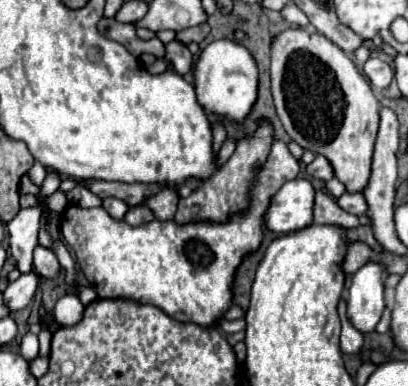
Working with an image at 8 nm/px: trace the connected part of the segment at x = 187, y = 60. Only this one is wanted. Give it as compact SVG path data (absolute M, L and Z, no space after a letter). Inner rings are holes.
M173 40L167 44L167 60L173 64L173 70L177 74L189 74L193 70L193 56L187 50L185 44Z

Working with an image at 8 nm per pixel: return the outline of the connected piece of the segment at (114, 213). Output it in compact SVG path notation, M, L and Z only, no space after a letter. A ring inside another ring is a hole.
M105 198L101 206L103 206L103 208L109 212L109 216L115 218L115 220L123 220L125 214L133 208L131 204L127 204L125 200L119 200L119 198Z

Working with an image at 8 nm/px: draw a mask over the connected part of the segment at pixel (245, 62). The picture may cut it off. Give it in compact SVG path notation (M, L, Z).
M235 40L211 42L205 50L201 50L193 74L197 100L205 112L213 112L219 118L229 118L241 124L257 98L257 66L247 48Z

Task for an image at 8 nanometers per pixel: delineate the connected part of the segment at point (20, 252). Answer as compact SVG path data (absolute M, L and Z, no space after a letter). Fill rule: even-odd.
M23 208L7 226L9 248L21 274L29 272L33 266L33 250L39 244L39 220L41 208Z

